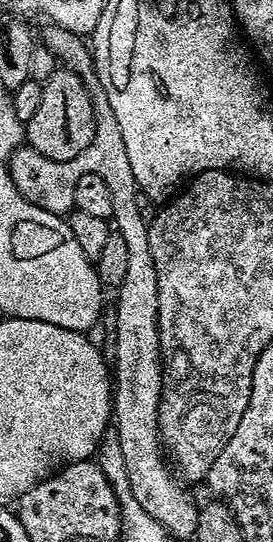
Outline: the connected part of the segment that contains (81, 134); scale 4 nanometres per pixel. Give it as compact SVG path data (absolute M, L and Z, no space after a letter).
M59 68L54 75L42 83L42 95L32 120L25 122L25 145L31 146L40 156L48 156L48 160L72 160L92 144L98 121L94 115L94 100L91 91L87 90L79 74L73 74L69 68Z

